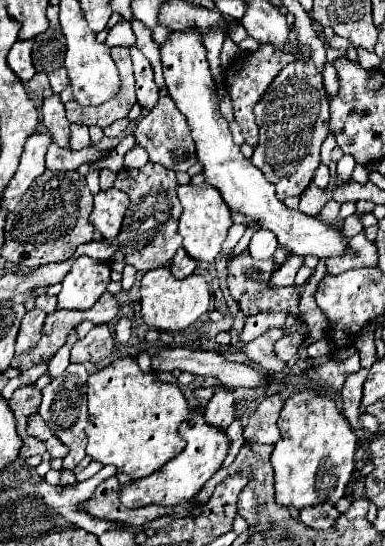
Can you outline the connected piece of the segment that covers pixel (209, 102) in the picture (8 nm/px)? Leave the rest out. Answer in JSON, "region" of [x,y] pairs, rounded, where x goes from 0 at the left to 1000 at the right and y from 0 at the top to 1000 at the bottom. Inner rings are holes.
{"region":[[[509,49],[478,57],[442,57],[442,68],[416,82],[416,108],[426,123],[426,145],[442,178],[457,196],[483,211],[499,255],[509,262],[509,288],[525,299],[525,321],[535,339],[551,339],[571,350],[587,375],[634,394],[644,405],[670,408],[681,419],[706,423],[722,434],[722,445],[743,452],[758,467],[821,467],[821,471],[883,471],[904,445],[888,438],[883,423],[852,416],[847,408],[805,397],[774,383],[748,383],[712,350],[712,339],[691,332],[675,310],[655,302],[603,258],[592,222],[566,203],[566,178],[556,141],[535,108],[535,86],[525,79],[525,60]]]}

